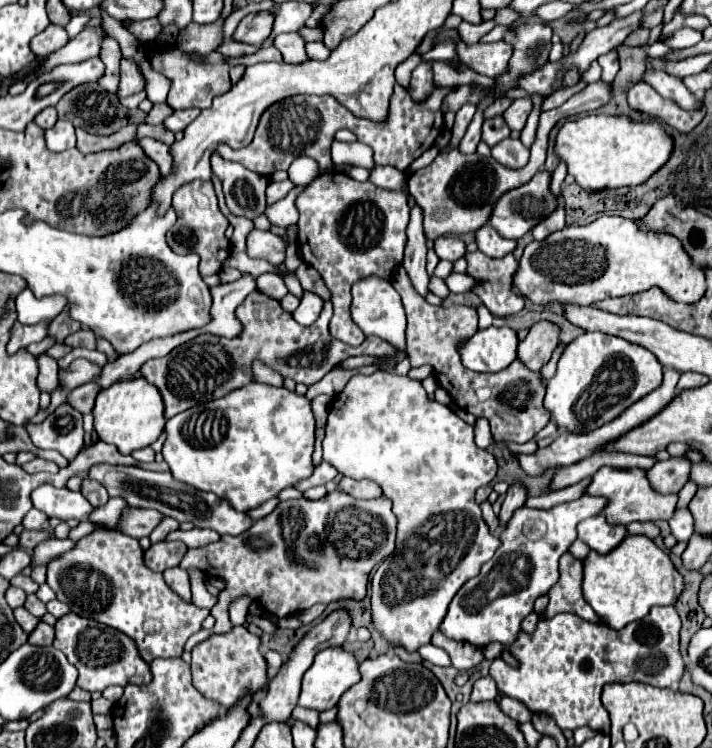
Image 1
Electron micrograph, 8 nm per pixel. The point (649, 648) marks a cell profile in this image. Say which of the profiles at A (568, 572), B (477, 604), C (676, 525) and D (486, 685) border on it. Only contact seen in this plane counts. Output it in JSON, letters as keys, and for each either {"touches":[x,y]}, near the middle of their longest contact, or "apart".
{"A":{"touches":[571,612]},"B":{"touches":[515,639]},"C":"apart","D":{"touches":[494,681]}}

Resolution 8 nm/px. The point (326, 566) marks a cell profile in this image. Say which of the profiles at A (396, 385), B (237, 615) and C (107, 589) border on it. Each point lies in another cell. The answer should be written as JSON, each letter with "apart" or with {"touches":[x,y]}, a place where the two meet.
{"A":{"touches":[396,525]},"B":{"touches":[230,606]},"C":{"touches":[189,637]}}

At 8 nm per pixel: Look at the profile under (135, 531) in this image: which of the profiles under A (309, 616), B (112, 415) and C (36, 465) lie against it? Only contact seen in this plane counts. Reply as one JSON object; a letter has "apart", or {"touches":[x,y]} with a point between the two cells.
{"A":"apart","B":"apart","C":"apart"}

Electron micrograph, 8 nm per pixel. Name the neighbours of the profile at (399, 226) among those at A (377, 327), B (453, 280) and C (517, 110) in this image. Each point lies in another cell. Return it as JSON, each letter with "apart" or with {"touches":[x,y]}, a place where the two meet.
{"A":{"touches":[351,301]},"B":"apart","C":"apart"}

